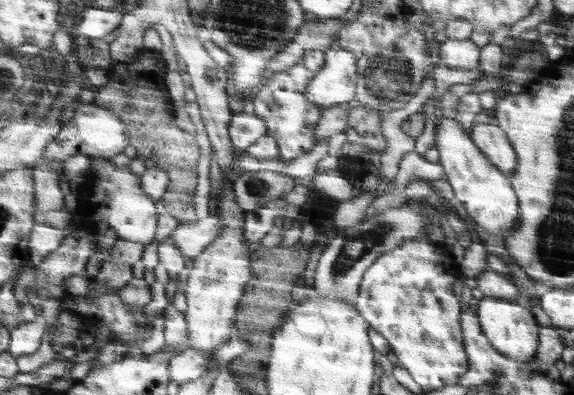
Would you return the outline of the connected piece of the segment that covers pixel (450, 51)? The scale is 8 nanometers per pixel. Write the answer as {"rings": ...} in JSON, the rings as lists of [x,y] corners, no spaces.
{"rings":[[[470,38],[464,40],[447,39],[441,42],[441,63],[449,68],[478,68],[481,48]]]}

